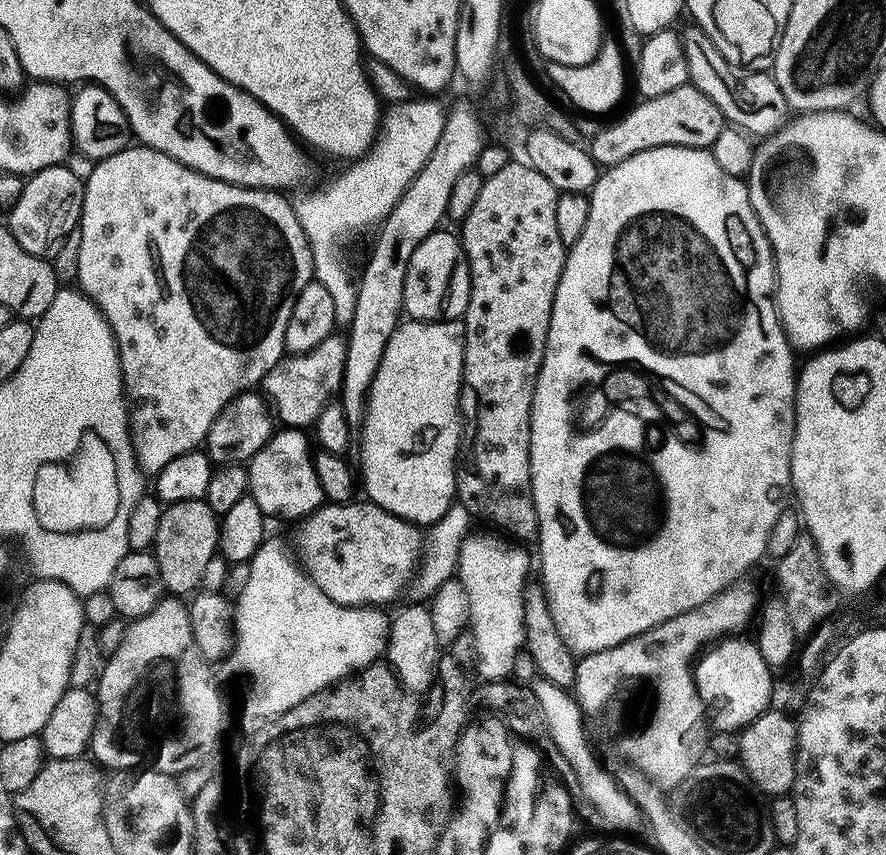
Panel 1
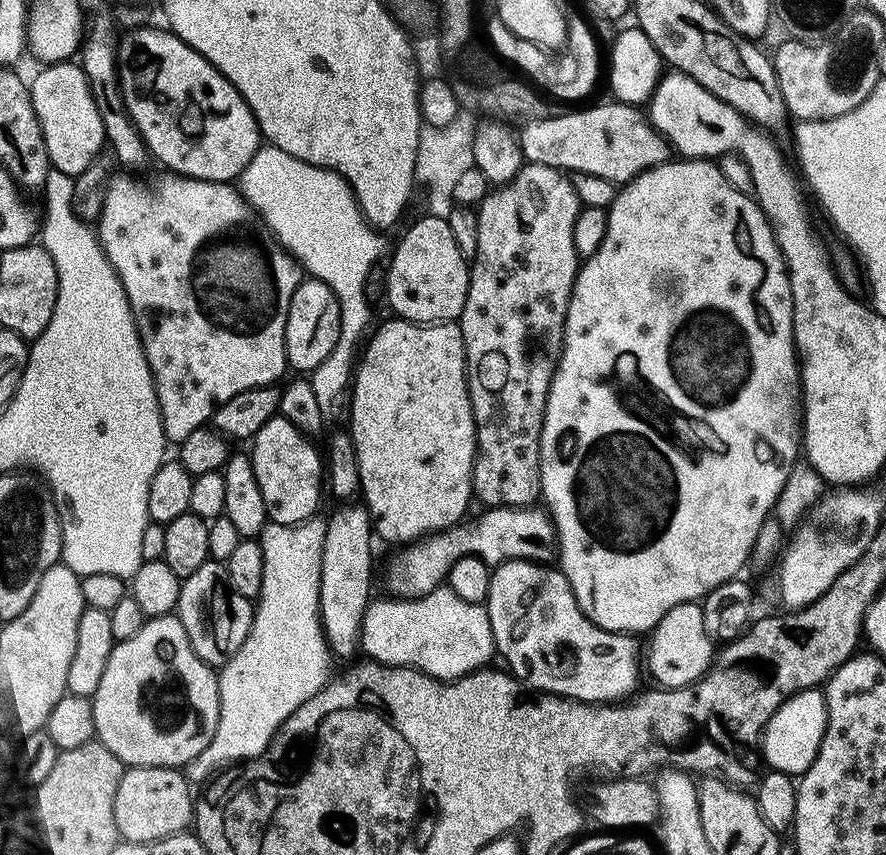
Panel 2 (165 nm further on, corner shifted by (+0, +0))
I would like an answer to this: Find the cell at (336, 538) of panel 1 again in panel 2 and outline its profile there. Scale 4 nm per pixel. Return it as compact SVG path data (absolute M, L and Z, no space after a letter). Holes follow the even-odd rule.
M498 507L484 510L474 520L467 519L441 532L431 533L405 545L390 568L390 588L397 597L416 599L441 587L447 579L449 567L460 557L482 558L493 568L506 560L532 560L551 563L557 555L556 529L545 509Z

